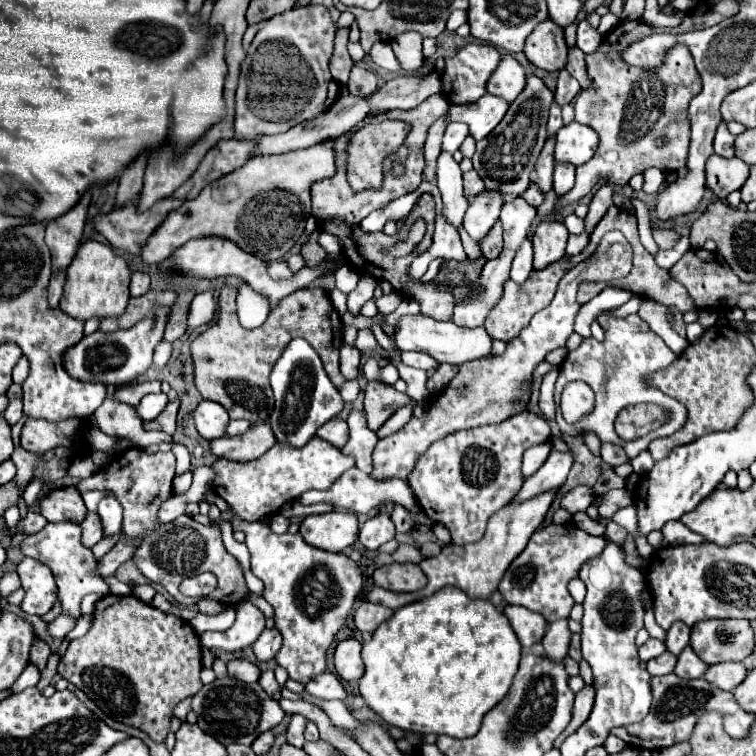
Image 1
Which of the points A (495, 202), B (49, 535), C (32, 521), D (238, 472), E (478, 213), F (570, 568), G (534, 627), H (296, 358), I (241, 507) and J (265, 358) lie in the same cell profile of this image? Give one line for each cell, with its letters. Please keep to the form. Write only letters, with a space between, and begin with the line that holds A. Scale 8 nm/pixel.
A E
B
C
D I
F
G
H
J

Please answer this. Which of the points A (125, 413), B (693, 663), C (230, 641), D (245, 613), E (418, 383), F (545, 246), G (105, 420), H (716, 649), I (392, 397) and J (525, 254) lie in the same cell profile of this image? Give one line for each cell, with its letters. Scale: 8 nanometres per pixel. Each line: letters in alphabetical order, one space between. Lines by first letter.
A G
B
C D
E
F
H
I
J

